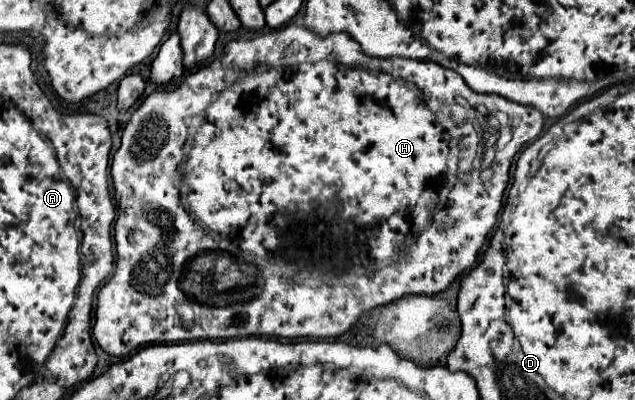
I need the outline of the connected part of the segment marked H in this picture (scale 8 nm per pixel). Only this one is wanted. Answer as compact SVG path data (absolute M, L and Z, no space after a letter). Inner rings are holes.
M288 23L288 25L284 25L284 27L280 27L280 29L268 29L268 31L246 31L246 33L242 33L242 35L240 35L240 37L236 37L236 39L234 39L234 41L230 41L230 43L228 43L228 45L226 45L226 47L224 47L224 49L222 49L222 53L220 53L220 57L216 57L216 59L214 59L214 61L212 61L212 63L206 63L206 65L202 65L202 67L200 67L200 69L196 69L196 71L194 71L194 73L190 73L190 75L186 75L186 77L184 77L184 79L182 79L182 81L180 81L180 83L178 83L178 87L176 87L176 89L172 89L172 87L162 87L162 89L156 89L156 91L154 91L154 93L150 93L150 95L148 95L148 97L146 97L146 99L144 99L144 101L142 101L142 105L140 105L140 107L138 107L138 109L136 109L136 111L134 111L134 115L132 115L132 117L130 117L130 121L128 121L128 123L126 123L126 127L124 127L124 133L122 133L122 145L120 145L120 149L118 149L118 151L116 151L116 155L114 155L114 161L112 161L112 181L114 181L114 191L116 191L116 203L118 203L118 219L116 219L116 237L114 237L114 239L116 239L116 253L118 253L118 259L116 259L116 271L114 271L114 275L112 275L112 277L110 277L110 283L108 283L108 281L106 281L106 285L104 285L104 287L102 287L102 289L100 289L100 293L98 293L98 307L96 307L96 321L94 321L94 329L92 329L92 335L94 335L94 339L96 339L96 343L98 343L98 345L100 345L100 347L102 347L102 349L104 349L104 351L106 351L106 353L108 353L108 355L114 355L114 357L128 357L128 355L130 355L130 353L134 353L134 351L136 351L136 349L140 349L140 347L144 347L144 345L154 345L154 341L156 341L156 343L168 343L168 341L198 341L198 339L236 339L236 337L248 337L248 335L274 335L274 337L292 337L292 339L294 339L294 337L318 337L318 339L320 339L320 337L338 337L338 335L342 335L342 333L346 333L346 331L350 331L350 329L352 329L352 327L354 327L354 325L356 325L356 323L358 323L358 319L360 319L360 315L362 315L362 313L368 313L368 311L372 311L372 309L376 309L376 307L380 307L380 305L386 305L386 303L390 303L390 301L396 301L396 299L398 299L398 297L404 297L404 295L412 295L412 293L422 293L422 295L436 295L436 293L440 293L440 291L446 291L446 289L448 289L448 287L450 287L450 283L452 283L452 281L454 281L454 279L456 279L456 277L458 277L458 275L462 275L462 273L464 273L464 271L466 271L466 269L470 269L470 267L472 267L472 265L474 265L474 263L476 263L476 257L478 257L478 253L480 253L480 249L482 249L482 245L484 245L484 241L486 241L486 237L488 237L488 233L490 233L490 231L492 231L492 227L494 227L494 225L496 225L496 215L498 215L498 211L500 211L500 207L502 207L502 195L504 195L504 189L506 189L506 185L508 185L508 173L510 173L510 163L512 163L512 159L514 159L514 155L516 155L516 153L518 153L518 151L520 151L520 149L522 149L522 147L524 147L524 145L526 145L526 143L530 143L530 141L534 141L534 139L536 139L536 137L538 137L538 135L540 135L540 133L542 133L542 127L544 127L544 115L542 115L542 113L540 113L540 111L538 111L538 109L534 109L534 107L530 107L530 105L518 105L518 103L512 103L512 101L508 101L508 99L504 99L504 97L498 97L498 95L490 95L490 93L476 93L476 91L472 91L472 89L470 89L470 87L468 87L468 85L466 85L466 83L464 83L464 79L462 79L462 77L460 77L460 75L458 75L458 73L456 73L456 71L452 71L452 69L446 69L446 67L442 67L442 65L438 65L438 63L428 63L428 61L410 61L410 59L402 59L402 57L392 57L392 59L376 59L376 57L368 57L368 55L364 55L364 53L362 53L362 51L360 51L360 45L358 45L358 43L356 43L356 41L354 41L354 39L352 39L352 37L350 37L350 35L348 35L348 33L332 33L332 35L326 35L326 37L320 37L320 35L316 35L316 33L314 33L314 31L310 31L310 29L306 29L306 27L304 27L304 25L296 25L296 23ZM296 43L304 43L304 51L294 51L294 49L296 49ZM428 91L430 91L430 93L454 93L454 95L456 95L456 93L458 93L458 95L460 95L460 97L466 97L466 99L468 99L468 103L470 103L470 105L472 105L472 107L474 107L474 105L478 105L478 103L480 103L480 105L484 105L484 107L486 107L486 109L488 109L488 111L490 111L490 113L494 113L494 111L502 111L502 113L506 113L506 115L508 115L508 117L510 117L510 125L512 125L512 139L510 139L510 149L506 149L506 153L502 153L502 149L500 149L500 151L498 151L498 153L496 153L496 163L492 163L492 169L494 169L494 175L492 175L492 179L490 179L490 180L487 180L487 181L482 181L482 180L481 180L481 179L480 179L480 177L479 177L479 175L478 175L478 177L476 177L476 175L468 175L468 177L467 177L467 179L466 179L466 180L465 180L465 181L464 181L464 182L463 182L463 183L464 183L464 186L465 186L465 189L462 189L462 187L460 187L460 185L456 185L456 187L454 187L454 191L452 191L452 190L451 190L451 191L450 191L450 193L449 193L449 195L448 195L448 205L446 205L446 207L444 207L444 209L442 209L442 207L440 207L440 201L438 201L438 187L442 187L442 183L444 183L444 173L446 173L446 163L448 163L448 153L450 153L450 149L448 149L448 139L450 139L450 133L448 133L448 131L446 131L446 129L444 129L444 127L442 127L442 125L440 125L440 123L438 123L438 119L436 119L436 117L434 117L434 111L432 111L432 109L430 109L430 107L428 107L428 105L426 105L426 103L424 103L424 101L422 101L422 93L428 93ZM196 113L204 113L204 119L206 119L206 123L204 123L204 125L202 125L202 127L198 127L198 131L196 131L196 135L194 135L194 143L192 143L192 147L190 147L190 149L188 149L188 153L186 153L186 155L184 155L184 153L182 153L182 147L184 147L184 141L186 141L186 129L184 129L184 127L186 127L186 125L184 125L184 117L192 117L192 115L196 115ZM180 177L184 177L184 185L186 185L186 201L184 201L184 203L182 203L182 199L180 199L180 183L182 183L182 179L180 179ZM194 219L198 219L198 221L200 221L200 223L202 223L202 225L204 225L204 227L206 227L206 229L200 229L200 227L198 227L198 223L196 223L196 221L194 221ZM228 253L230 253L230 255L234 255L234 257L238 257L238 259L240 259L240 261L246 261L246 263L252 263L252 265L258 265L258 267L260 267L260 269L264 269L264 267L270 267L270 269L282 269L282 278L281 278L281 277L278 277L278 276L275 276L275 275L274 275L274 274L273 274L273 273L268 273L268 275L269 275L269 276L267 276L267 277L266 277L266 279L265 279L265 280L266 280L266 281L265 281L265 283L264 283L264 279L262 279L262 275L260 275L260 273L256 273L256 277L250 277L250 275L246 275L246 273L242 273L242 271L240 271L240 269L238 269L238 265L236 265L236 263L234 263L234 261L232 261L232 257L230 257L230 255L228 255ZM188 259L192 259L192 261L190 261L190 263L188 263L188 265L186 265L186 273L184 273L184 279L182 279L182 291L184 291L184 293L186 293L186 295L188 295L188 299L190 299L190 301L196 301L196 303L202 303L202 305L212 305L212 307L208 307L208 309L200 309L200 307L198 307L198 309L180 309L180 305L184 305L184 303L188 303L188 299L186 299L186 295L184 295L184 293L182 293L182 291L180 291L180 287L178 287L178 279L180 279L180 275L182 275L182 269L184 269L184 263L186 263L186 261L188 261ZM284 268L294 268L294 269L296 269L296 271L293 271L293 272L292 272L292 271L287 271L287 277L284 277L284 276L283 276L283 269L284 269ZM290 285L292 285L292 295L288 295L288 297L284 297L284 311L218 311L218 307L224 307L224 305L232 305L232 303L240 303L240 301L250 301L250 299L256 299L256 297L260 297L260 295L262 295L262 298L267 298L267 299L268 299L268 300L267 300L267 301L268 301L268 303L270 303L270 305L274 305L274 301L278 301L278 297L282 297L282 289L286 289L286 287L290 287Z

